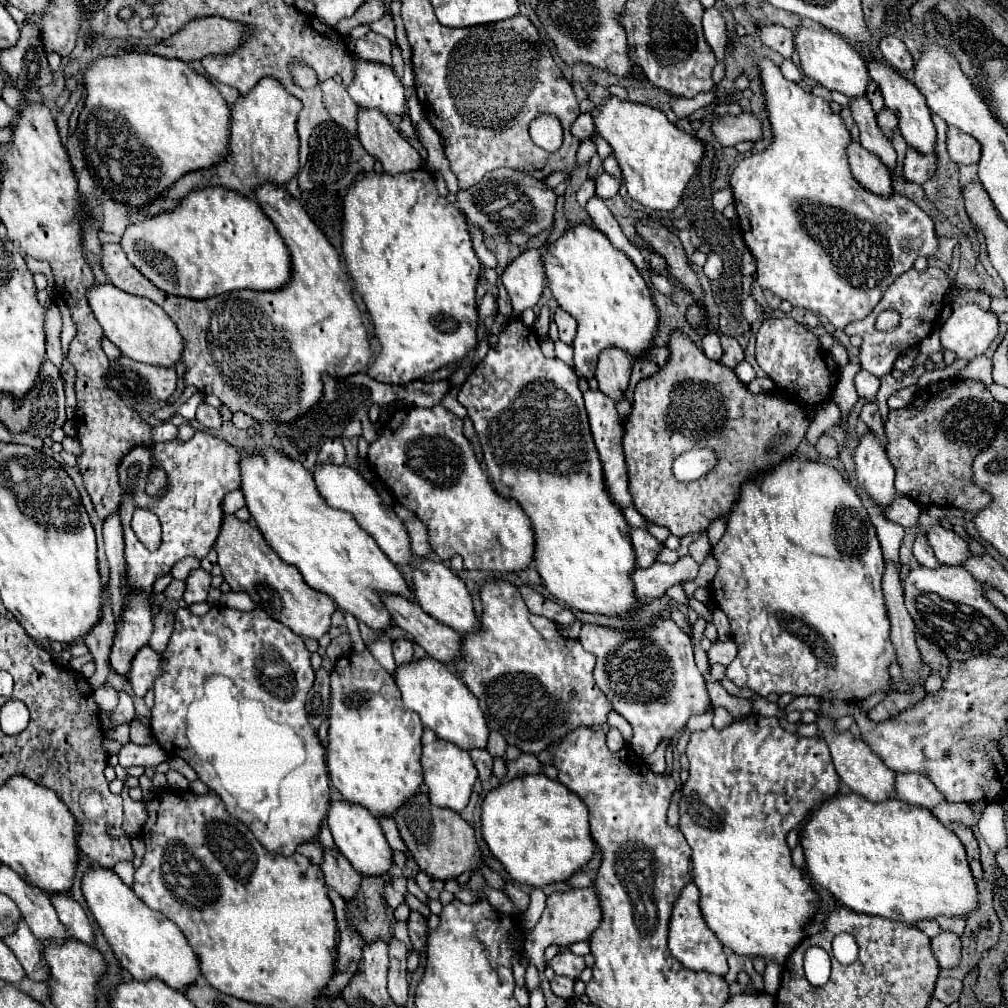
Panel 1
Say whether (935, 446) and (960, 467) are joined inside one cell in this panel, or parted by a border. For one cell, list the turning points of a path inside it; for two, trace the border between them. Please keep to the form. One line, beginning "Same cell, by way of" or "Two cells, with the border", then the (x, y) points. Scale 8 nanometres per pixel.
Same cell, by way of (956, 461)

